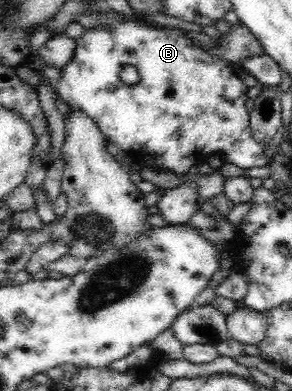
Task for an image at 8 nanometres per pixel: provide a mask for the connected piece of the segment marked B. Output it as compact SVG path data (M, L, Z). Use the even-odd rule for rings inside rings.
M122 22L122 24L116 24L114 28L96 28L96 30L86 30L86 34L75 40L75 54L70 64L66 68L62 69L62 78L59 79L58 85L55 90L58 95L58 99L63 103L68 104L70 108L77 108L80 112L85 112L97 124L100 132L107 138L108 143L111 146L116 146L122 151L127 151L130 154L136 152L144 158L146 164L150 164L152 169L154 168L166 168L170 170L172 174L182 178L182 174L188 174L186 170L190 166L196 166L196 160L200 158L208 158L212 154L226 154L226 160L232 162L234 166L244 169L252 169L254 167L266 167L271 166L273 160L268 160L264 154L264 148L261 143L256 142L255 138L252 138L253 130L250 130L251 114L248 114L246 110L246 101L249 99L247 93L249 88L242 83L242 80L234 74L229 68L228 61L219 60L217 57L212 57L209 53L203 52L203 50L190 41L190 38L186 34L182 34L180 30L164 30L164 28L148 28L148 26L142 26L142 24L134 24L134 22ZM127 65L133 66L140 75L140 80L137 84L128 85L124 84L120 79L120 71Z

